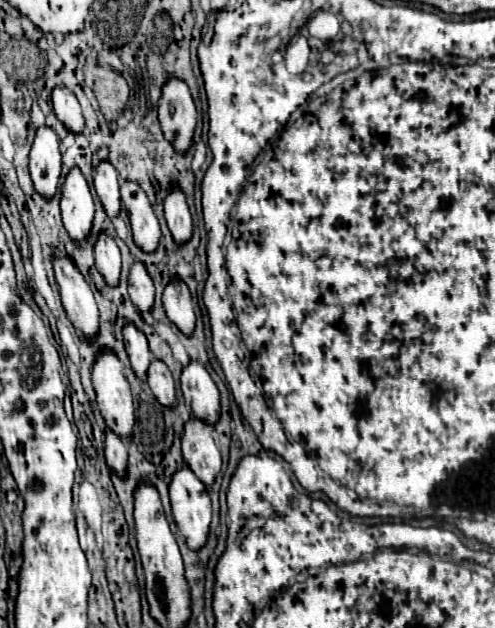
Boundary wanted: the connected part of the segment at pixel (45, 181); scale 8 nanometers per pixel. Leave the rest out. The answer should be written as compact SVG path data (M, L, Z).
M41 126L37 130L29 156L29 172L35 190L43 198L51 200L57 192L57 184L61 178L61 152L57 134L53 130L47 130L47 126Z

